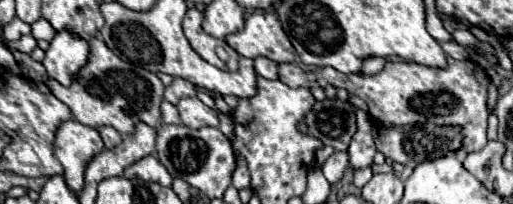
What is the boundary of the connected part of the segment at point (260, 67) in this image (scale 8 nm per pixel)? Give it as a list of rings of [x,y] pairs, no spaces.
[[[256,57],[254,59],[254,71],[256,71],[256,75],[260,75],[264,79],[276,79],[278,77],[274,61],[270,61],[266,57]]]

